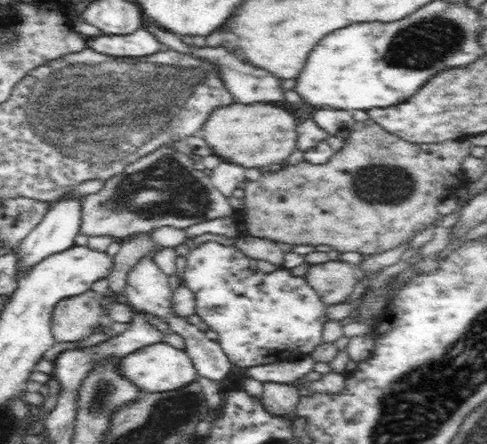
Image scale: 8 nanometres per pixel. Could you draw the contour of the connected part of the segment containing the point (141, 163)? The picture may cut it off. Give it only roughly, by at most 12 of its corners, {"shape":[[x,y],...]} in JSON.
{"shape":[[165,145],[79,203],[81,235],[118,241],[233,214]]}

